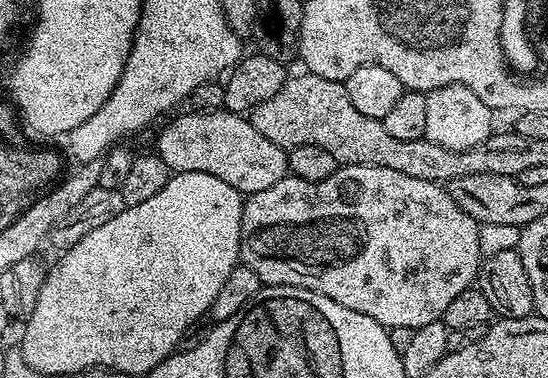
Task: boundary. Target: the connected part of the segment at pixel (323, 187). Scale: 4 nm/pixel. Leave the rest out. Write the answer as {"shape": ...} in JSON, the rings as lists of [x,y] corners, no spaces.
{"shape":[[[340,165],[336,172],[326,181],[311,183],[302,181],[298,176],[289,174],[287,179],[278,181],[278,185],[270,185],[270,189],[262,189],[262,193],[254,193],[244,200],[242,209],[242,233],[240,234],[240,258],[243,266],[254,269],[258,273],[261,284],[269,287],[301,287],[322,293],[338,305],[346,305],[346,309],[354,309],[354,313],[366,313],[366,317],[374,317],[383,327],[418,330],[422,325],[439,323],[444,318],[450,301],[458,297],[458,293],[469,290],[477,282],[480,273],[482,256],[478,233],[480,224],[470,213],[466,213],[450,197],[450,193],[439,183],[418,181],[418,177],[406,177],[406,173],[398,173],[394,169],[367,167],[366,165]]]}

